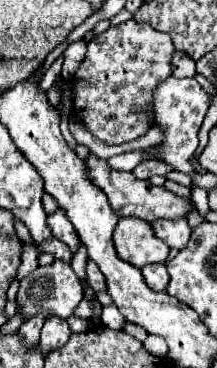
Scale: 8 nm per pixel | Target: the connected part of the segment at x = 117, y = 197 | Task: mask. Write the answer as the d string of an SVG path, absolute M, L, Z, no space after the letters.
M94 154L88 156L86 166L90 170L90 178L94 178L94 184L98 184L106 192L116 216L136 216L136 218L152 222L152 220L162 220L162 218L166 218L166 220L186 218L190 214L190 210L194 210L192 198L182 198L182 196L166 190L164 186L152 186L148 180L138 180L132 172L110 170L106 160L100 160Z

